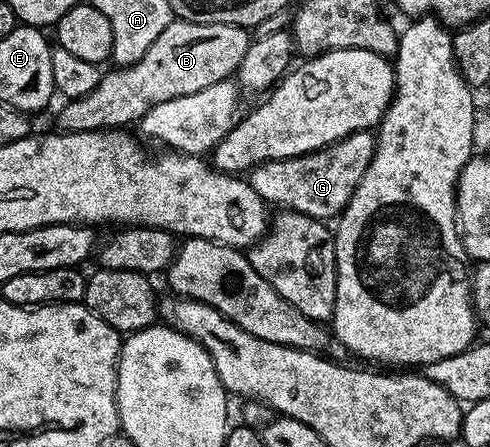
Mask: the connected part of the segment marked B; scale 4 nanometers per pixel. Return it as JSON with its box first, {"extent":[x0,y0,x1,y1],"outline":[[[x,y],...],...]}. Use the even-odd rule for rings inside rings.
{"extent":[57,18,251,132],"outline":[[[175,18],[162,31],[160,38],[148,46],[140,62],[115,67],[115,72],[107,71],[100,78],[96,90],[67,99],[63,103],[66,105],[58,112],[57,127],[64,132],[105,132],[125,129],[130,126],[126,124],[133,120],[134,123],[141,122],[144,114],[148,114],[152,106],[160,106],[160,102],[172,102],[172,98],[184,98],[184,94],[196,94],[196,90],[204,90],[208,86],[216,86],[216,82],[231,79],[237,73],[251,41],[251,33],[235,24],[205,24]]]}

